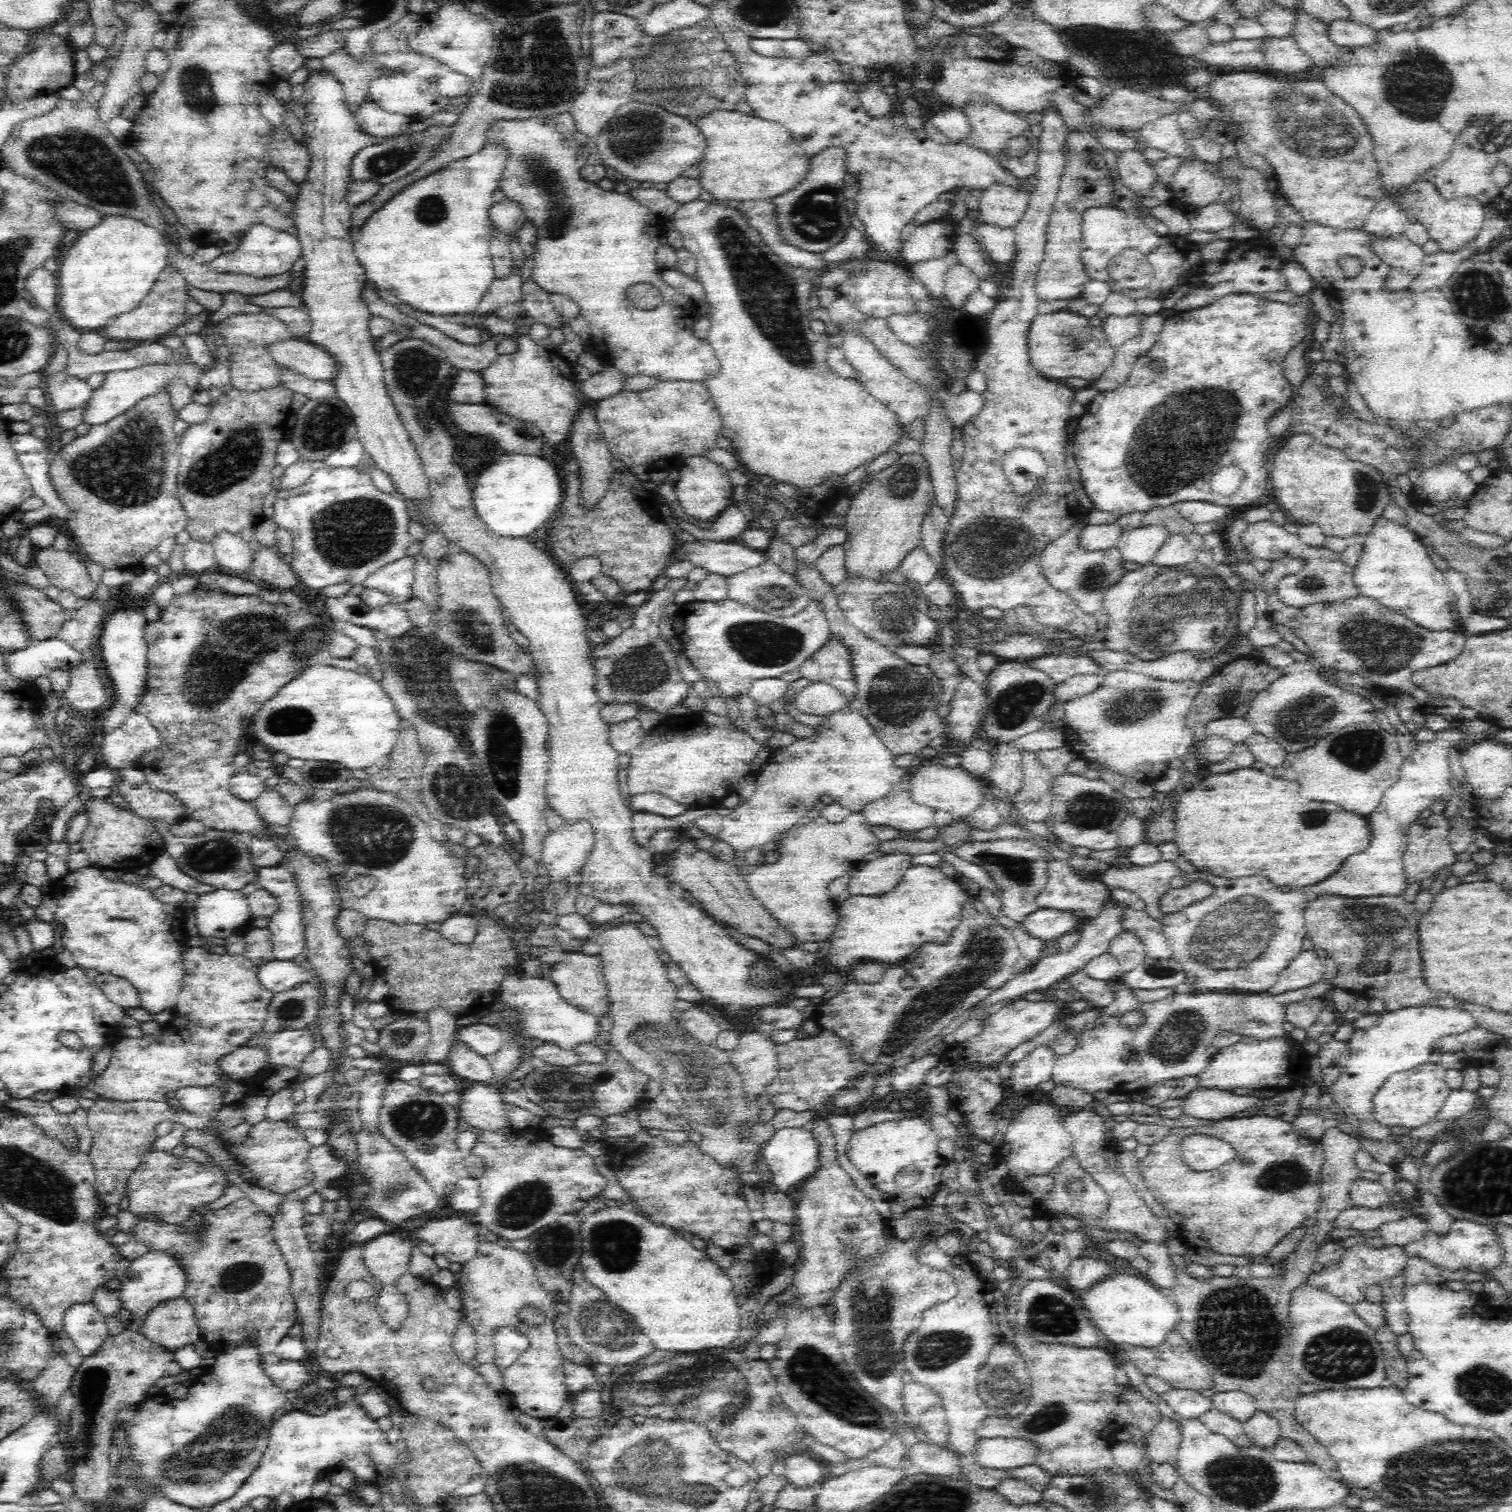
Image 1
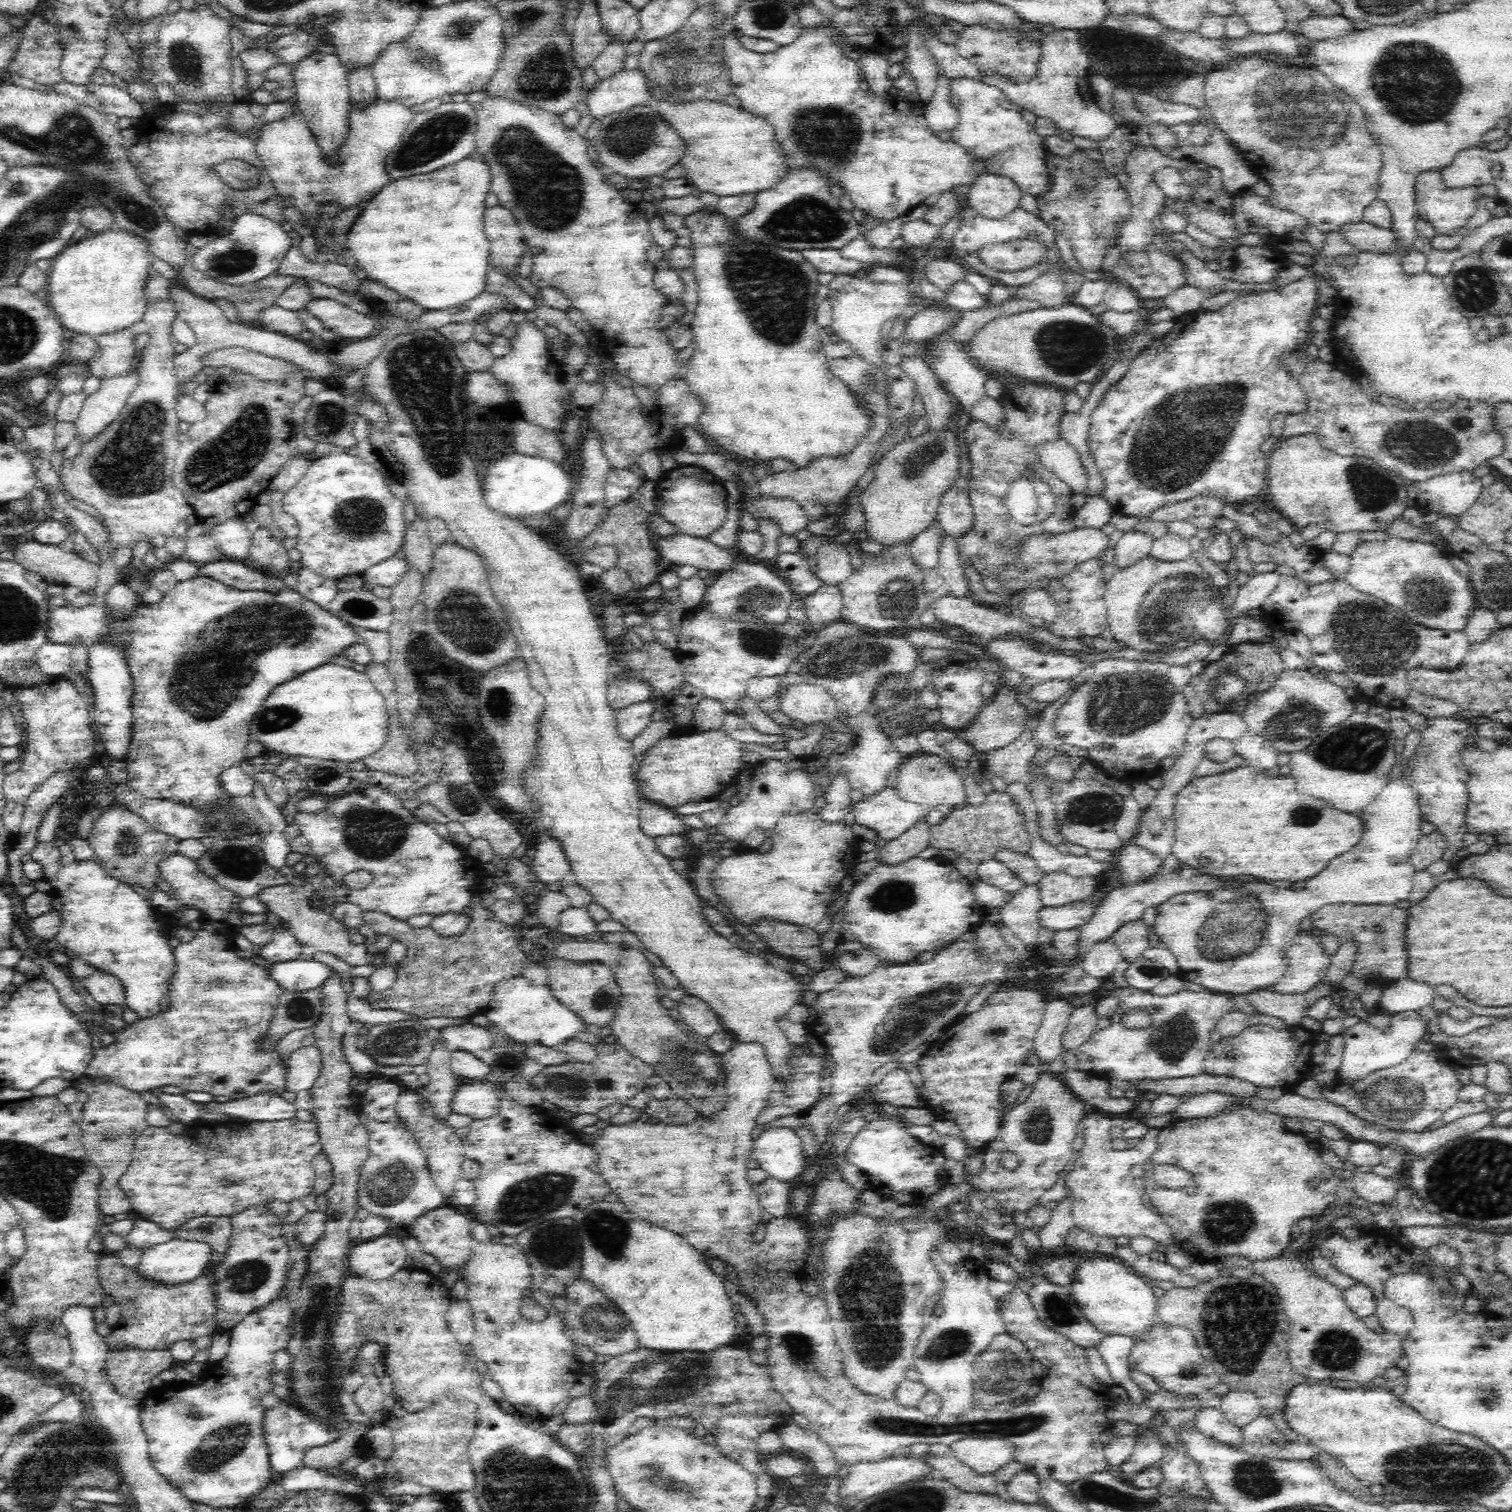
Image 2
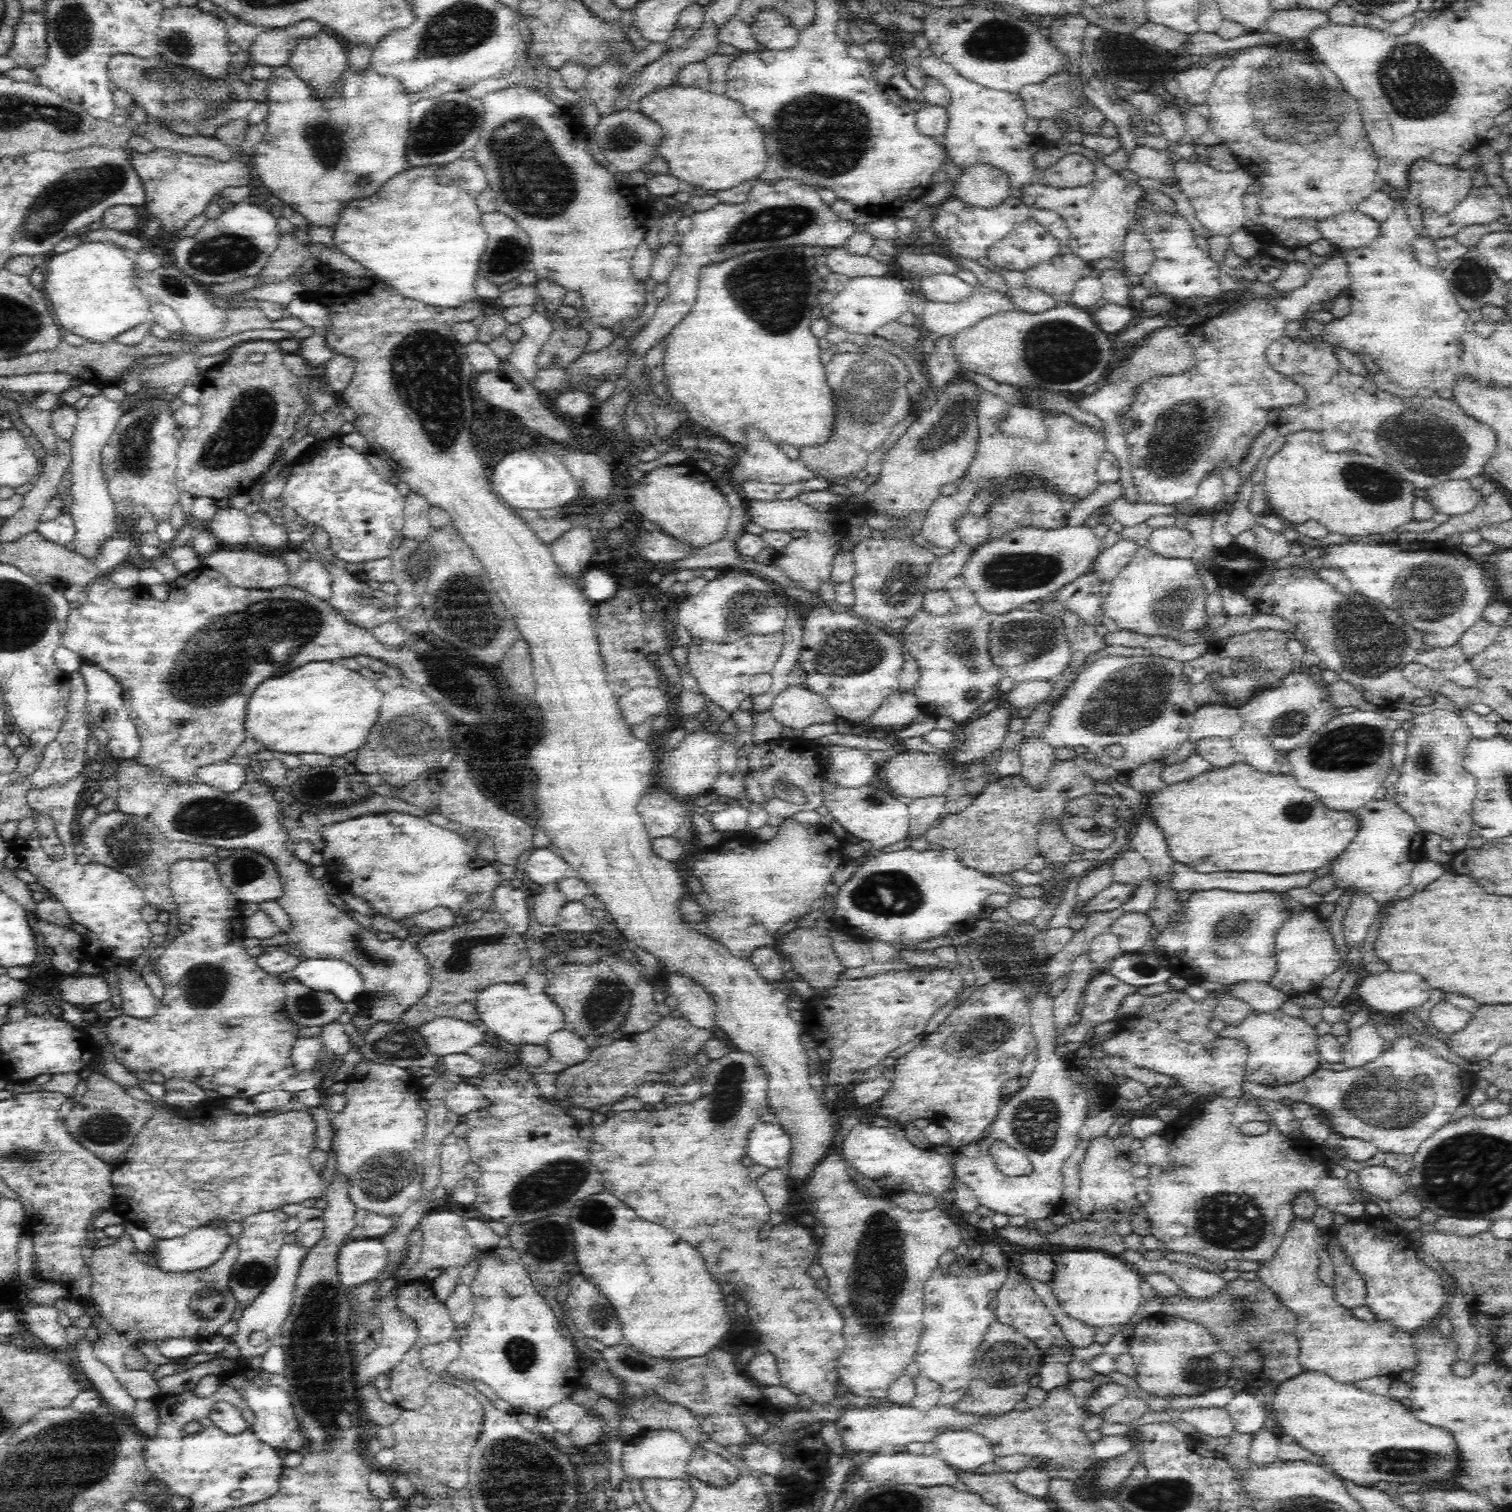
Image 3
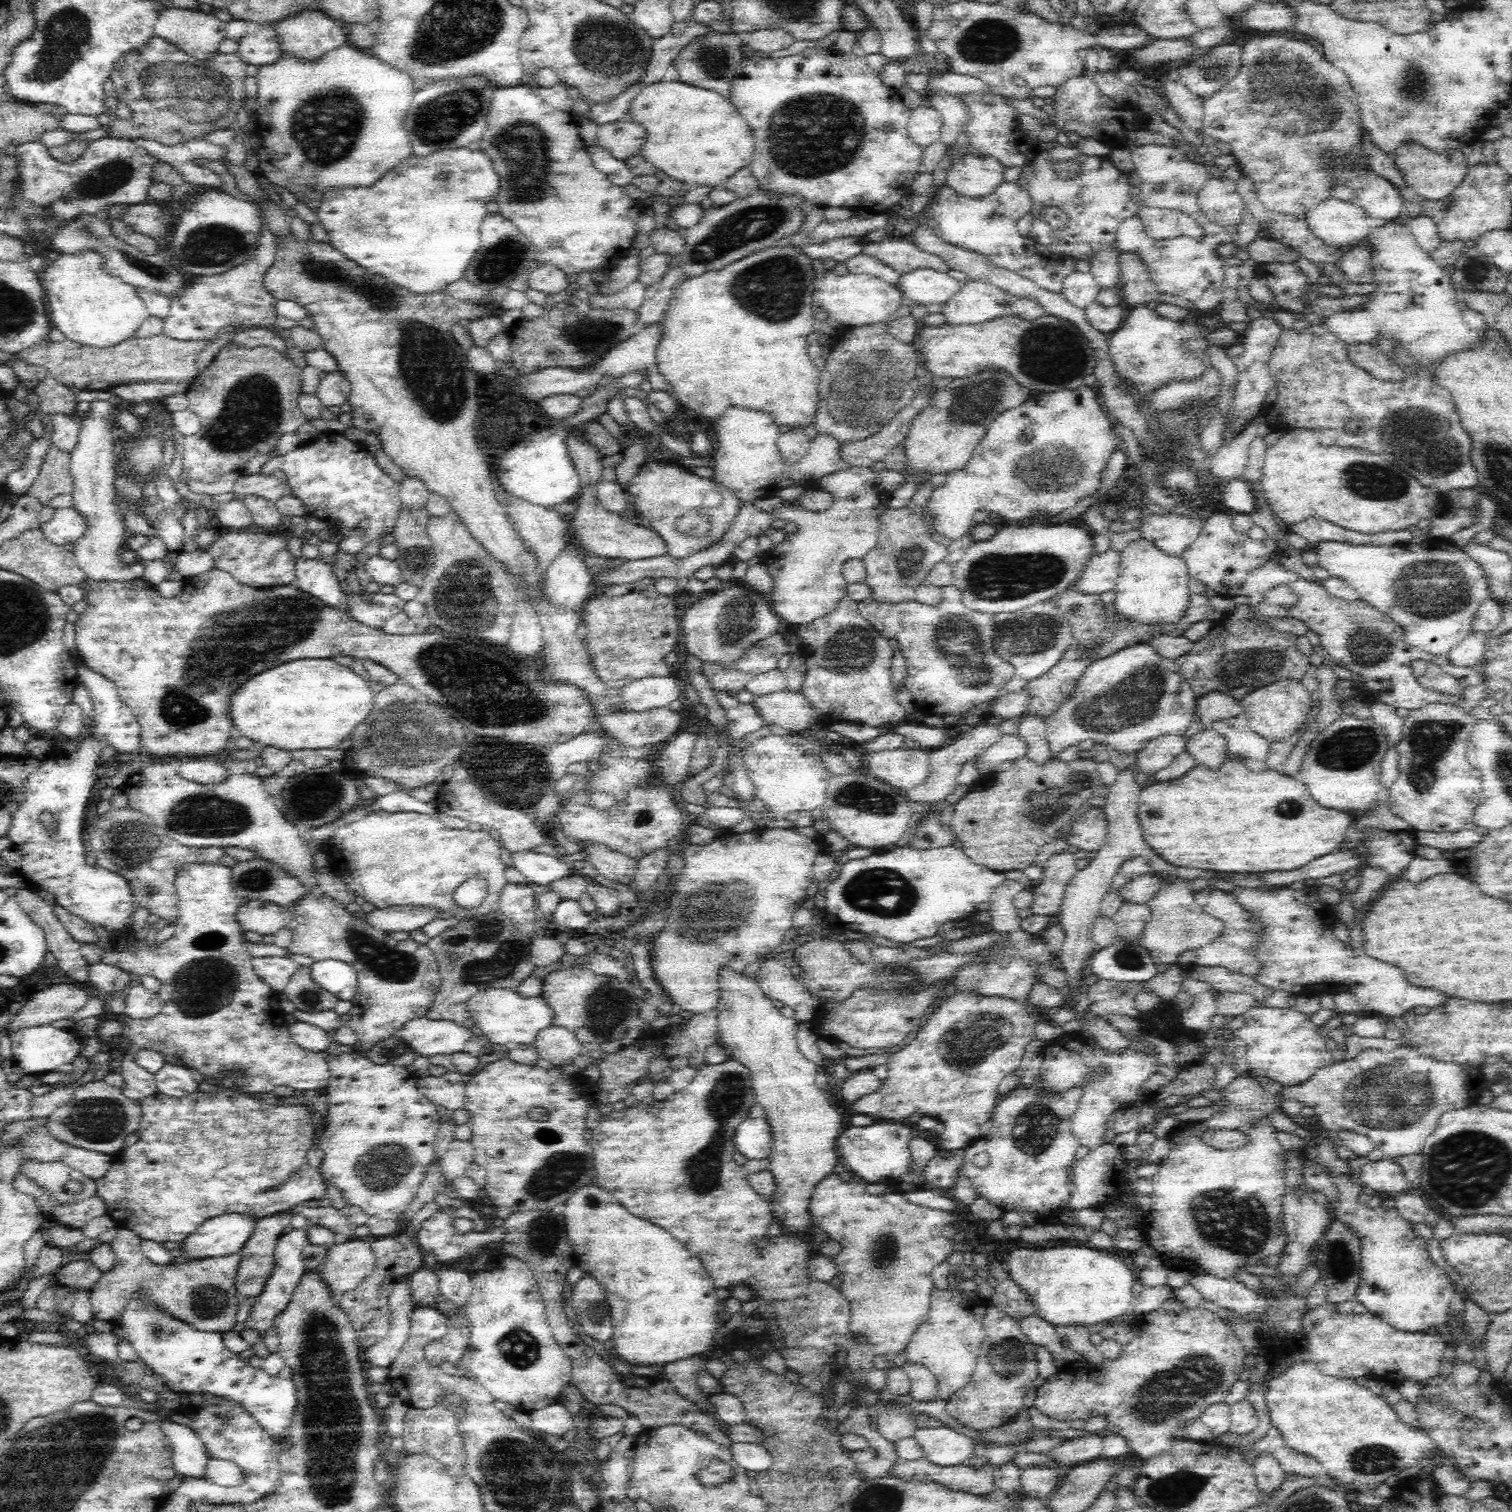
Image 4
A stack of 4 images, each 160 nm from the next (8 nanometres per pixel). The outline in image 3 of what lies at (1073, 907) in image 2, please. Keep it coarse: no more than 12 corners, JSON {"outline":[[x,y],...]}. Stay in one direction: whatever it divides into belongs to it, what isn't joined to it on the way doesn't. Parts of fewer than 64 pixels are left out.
{"outline":[[1113,883],[1076,905],[1072,913],[1114,911],[1134,892],[1132,885]]}

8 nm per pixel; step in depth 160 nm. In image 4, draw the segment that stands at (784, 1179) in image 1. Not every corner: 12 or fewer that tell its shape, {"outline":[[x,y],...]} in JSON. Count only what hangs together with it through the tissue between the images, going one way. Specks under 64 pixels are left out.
{"outline":[[746,1119],[735,1136],[747,1160],[768,1159],[774,1136],[766,1119]]}

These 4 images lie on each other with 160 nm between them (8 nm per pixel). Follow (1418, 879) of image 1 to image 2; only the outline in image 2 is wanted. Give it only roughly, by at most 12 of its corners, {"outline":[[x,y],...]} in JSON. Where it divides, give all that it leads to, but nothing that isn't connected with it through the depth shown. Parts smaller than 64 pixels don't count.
{"outline":[[1422,834],[1410,854],[1415,872],[1443,858],[1446,837]]}

